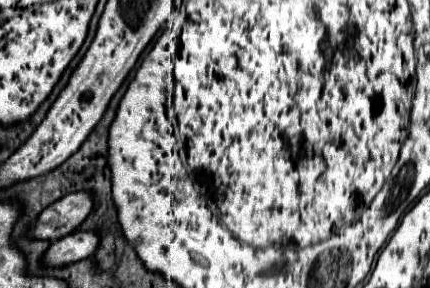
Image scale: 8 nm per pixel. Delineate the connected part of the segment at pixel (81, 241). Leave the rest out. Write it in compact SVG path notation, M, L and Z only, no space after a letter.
M74 231L50 245L44 259L48 265L68 265L96 253L100 237L96 231Z

